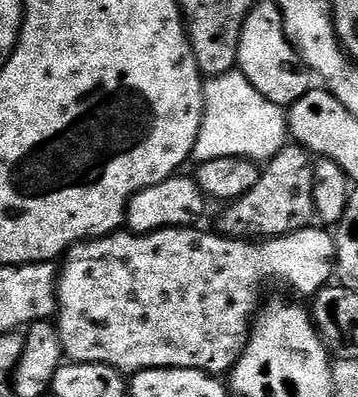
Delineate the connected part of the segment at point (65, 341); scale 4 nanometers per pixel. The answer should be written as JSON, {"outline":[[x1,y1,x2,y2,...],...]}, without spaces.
{"outline":[[312,224,303,230,295,230,291,234,282,234,280,238,266,240,240,240,228,238,218,232,210,234,207,230,199,229,189,226,174,226,168,230,154,230,151,234,116,232,105,234,102,238,76,242,62,259,59,271,57,325,64,355,73,362,100,362,124,372,147,369,197,369,214,376,226,375,239,363,239,359,242,358,243,352,247,348,249,335,253,329,253,319,264,301,263,289,266,288,267,282,276,278,277,281,284,282,289,289,296,290,299,294,314,296,332,281,337,270,334,233,319,224]]}

